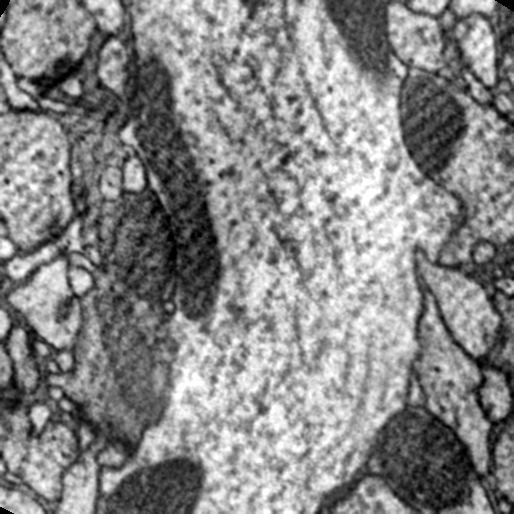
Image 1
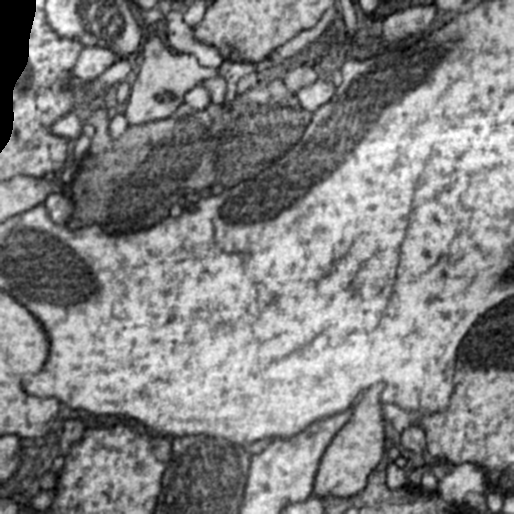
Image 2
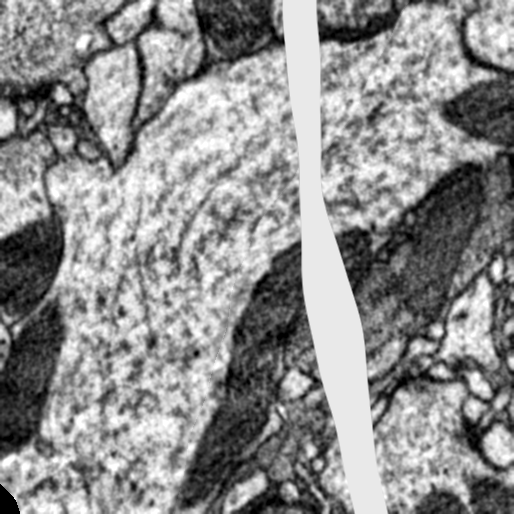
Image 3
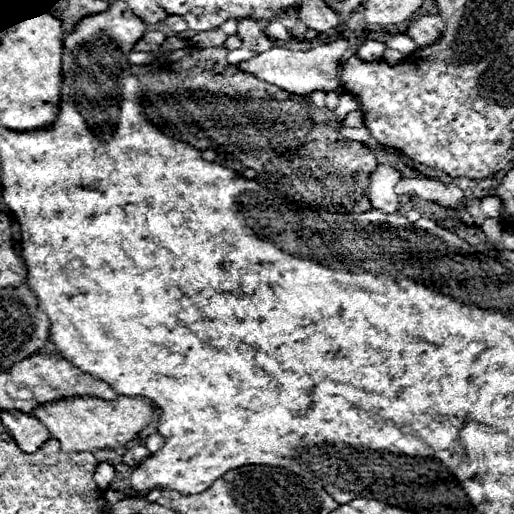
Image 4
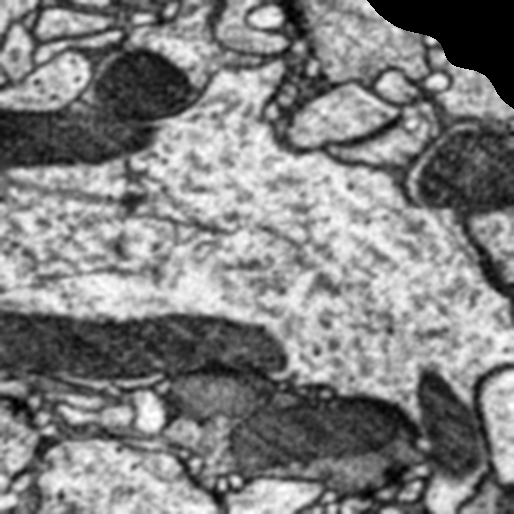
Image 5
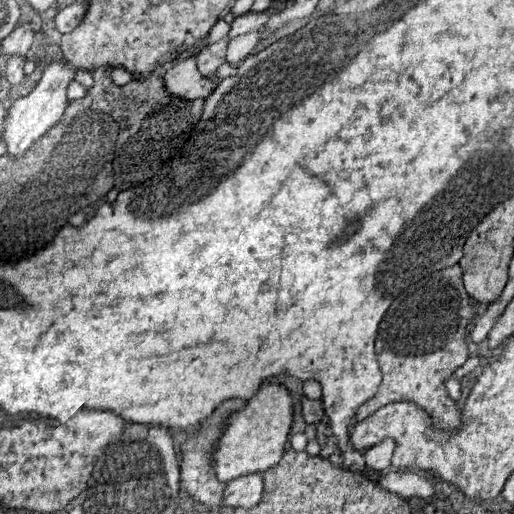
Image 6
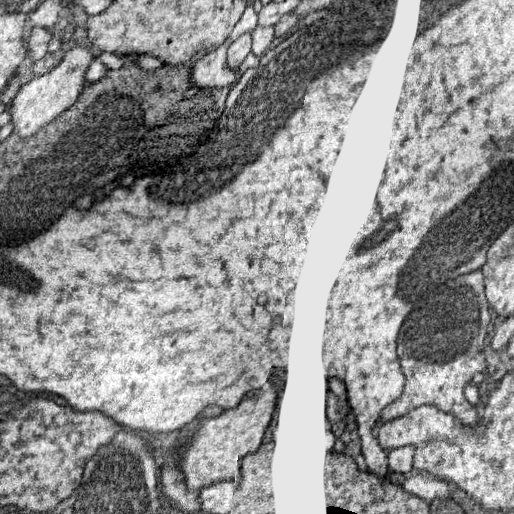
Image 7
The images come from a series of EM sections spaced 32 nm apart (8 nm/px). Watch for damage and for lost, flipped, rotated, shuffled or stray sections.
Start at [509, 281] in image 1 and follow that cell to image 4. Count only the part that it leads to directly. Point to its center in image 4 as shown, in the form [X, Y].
[104, 474]

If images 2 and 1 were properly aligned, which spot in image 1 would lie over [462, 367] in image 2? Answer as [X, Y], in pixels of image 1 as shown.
[441, 176]

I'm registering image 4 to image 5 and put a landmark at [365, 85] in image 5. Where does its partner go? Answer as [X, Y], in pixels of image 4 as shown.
[57, 443]

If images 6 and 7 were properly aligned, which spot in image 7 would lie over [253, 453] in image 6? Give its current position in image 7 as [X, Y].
[227, 462]

